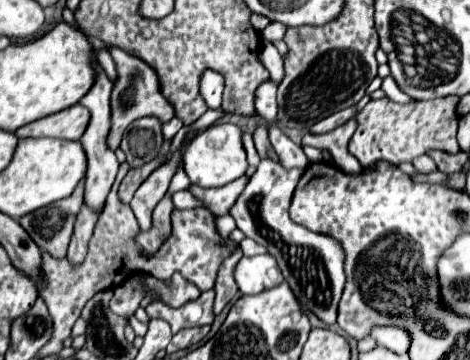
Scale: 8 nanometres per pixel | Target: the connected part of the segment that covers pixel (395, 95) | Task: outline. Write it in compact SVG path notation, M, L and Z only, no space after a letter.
M386 76L386 78L382 80L382 90L384 90L384 94L386 94L390 100L396 100L396 102L400 102L400 104L410 102L410 96L404 94L404 92L398 88L398 84L396 84L396 80L394 80L392 76Z

